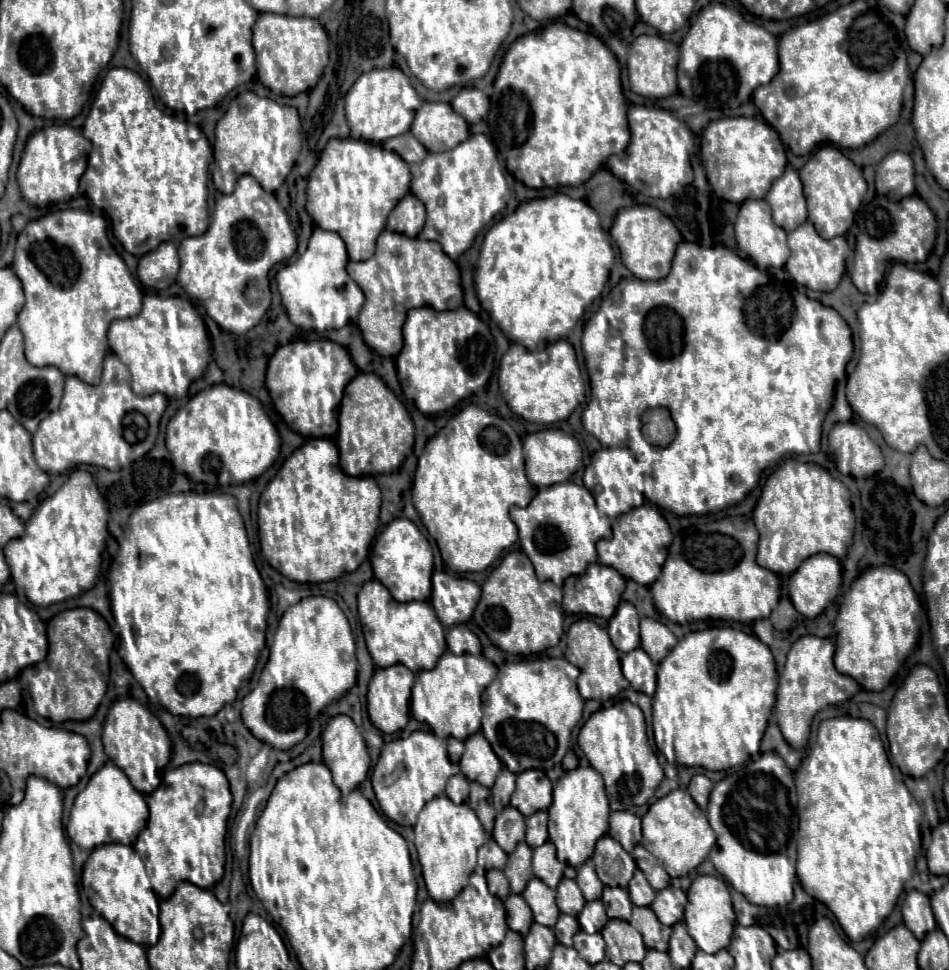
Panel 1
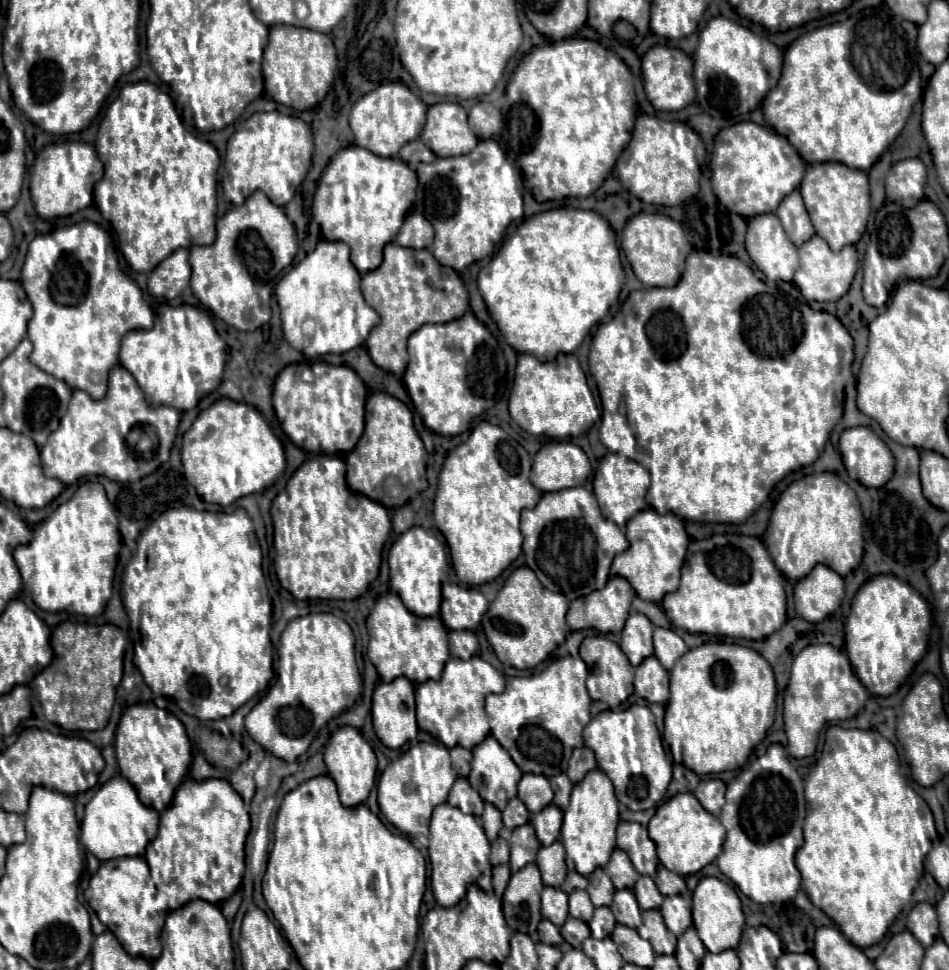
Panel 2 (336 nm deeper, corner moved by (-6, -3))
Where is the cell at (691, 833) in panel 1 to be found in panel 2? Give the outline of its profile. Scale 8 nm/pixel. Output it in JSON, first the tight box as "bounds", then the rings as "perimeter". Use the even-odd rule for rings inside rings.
{"bounds":[649,792,725,876],"perimeter":[[[685,792],[673,796],[657,808],[655,816],[649,822],[649,836],[657,846],[661,864],[679,876],[689,876],[719,856],[725,840],[725,828],[699,804],[699,800],[695,800],[691,792]]]}

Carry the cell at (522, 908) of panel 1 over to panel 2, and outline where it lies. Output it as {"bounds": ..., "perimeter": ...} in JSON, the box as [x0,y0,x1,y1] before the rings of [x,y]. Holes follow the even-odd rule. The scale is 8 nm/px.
{"bounds":[537,920,563,946],"perimeter":[[[541,920],[537,932],[539,932],[539,938],[541,938],[543,944],[551,944],[551,946],[563,944],[563,938],[559,934],[559,928],[555,924],[551,924],[549,920]]]}

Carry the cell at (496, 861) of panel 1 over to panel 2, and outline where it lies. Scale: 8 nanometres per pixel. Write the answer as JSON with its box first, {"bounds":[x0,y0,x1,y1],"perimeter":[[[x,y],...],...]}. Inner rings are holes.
{"bounds":[489,838,509,866],"perimeter":[[[497,838],[495,842],[491,842],[491,858],[489,858],[489,862],[493,866],[509,864],[509,844],[503,838]]]}

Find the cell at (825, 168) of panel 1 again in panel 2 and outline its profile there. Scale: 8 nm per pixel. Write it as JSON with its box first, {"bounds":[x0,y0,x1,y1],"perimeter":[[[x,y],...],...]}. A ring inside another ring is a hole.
{"bounds":[799,162,869,250],"perimeter":[[[823,162],[811,164],[803,182],[799,186],[801,196],[805,200],[807,212],[815,226],[815,232],[827,240],[831,250],[839,250],[847,244],[857,244],[861,234],[865,232],[865,224],[869,218],[869,180],[863,170],[847,168],[839,162]]]}

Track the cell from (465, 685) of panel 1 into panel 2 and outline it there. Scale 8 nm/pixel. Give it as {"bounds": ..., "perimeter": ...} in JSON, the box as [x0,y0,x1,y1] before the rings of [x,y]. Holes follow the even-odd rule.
{"bounds":[415,656,505,748],"perimeter":[[[479,656],[471,660],[451,658],[439,680],[427,680],[415,688],[416,718],[419,729],[441,740],[447,748],[473,748],[489,736],[489,718],[485,714],[485,696],[503,692],[505,676]]]}

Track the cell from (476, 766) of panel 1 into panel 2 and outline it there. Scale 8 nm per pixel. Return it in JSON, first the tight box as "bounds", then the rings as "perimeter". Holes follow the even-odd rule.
{"bounds":[467,736,523,810],"perimeter":[[[487,736],[483,744],[473,748],[473,762],[467,780],[485,802],[503,810],[517,794],[517,782],[521,776],[523,772],[519,772],[517,764],[507,756],[507,750],[493,736]]]}

